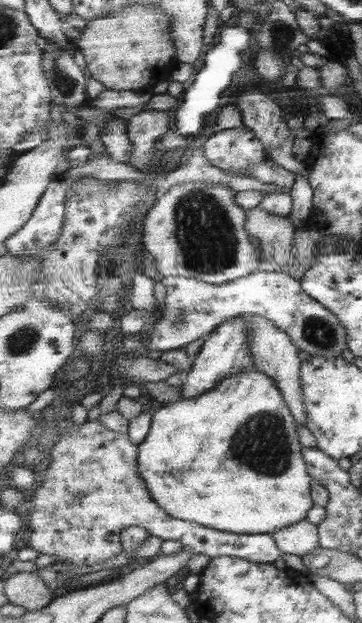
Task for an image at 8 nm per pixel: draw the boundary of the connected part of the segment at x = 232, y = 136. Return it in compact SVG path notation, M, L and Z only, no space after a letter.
M244 126L211 134L203 144L203 154L217 168L238 170L237 174L269 157L259 136Z

